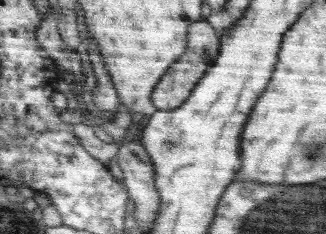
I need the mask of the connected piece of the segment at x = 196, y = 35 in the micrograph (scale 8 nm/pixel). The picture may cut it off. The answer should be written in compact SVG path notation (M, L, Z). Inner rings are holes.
M198 21L196 24L192 24L192 40L188 40L188 56L184 56L184 60L178 60L176 64L172 64L172 72L168 72L168 76L164 76L164 80L160 80L160 88L156 88L156 92L152 94L151 101L156 104L157 110L172 110L182 106L186 98L192 94L198 80L206 74L210 64L216 60L219 50L220 40L214 32L214 27L208 21Z

